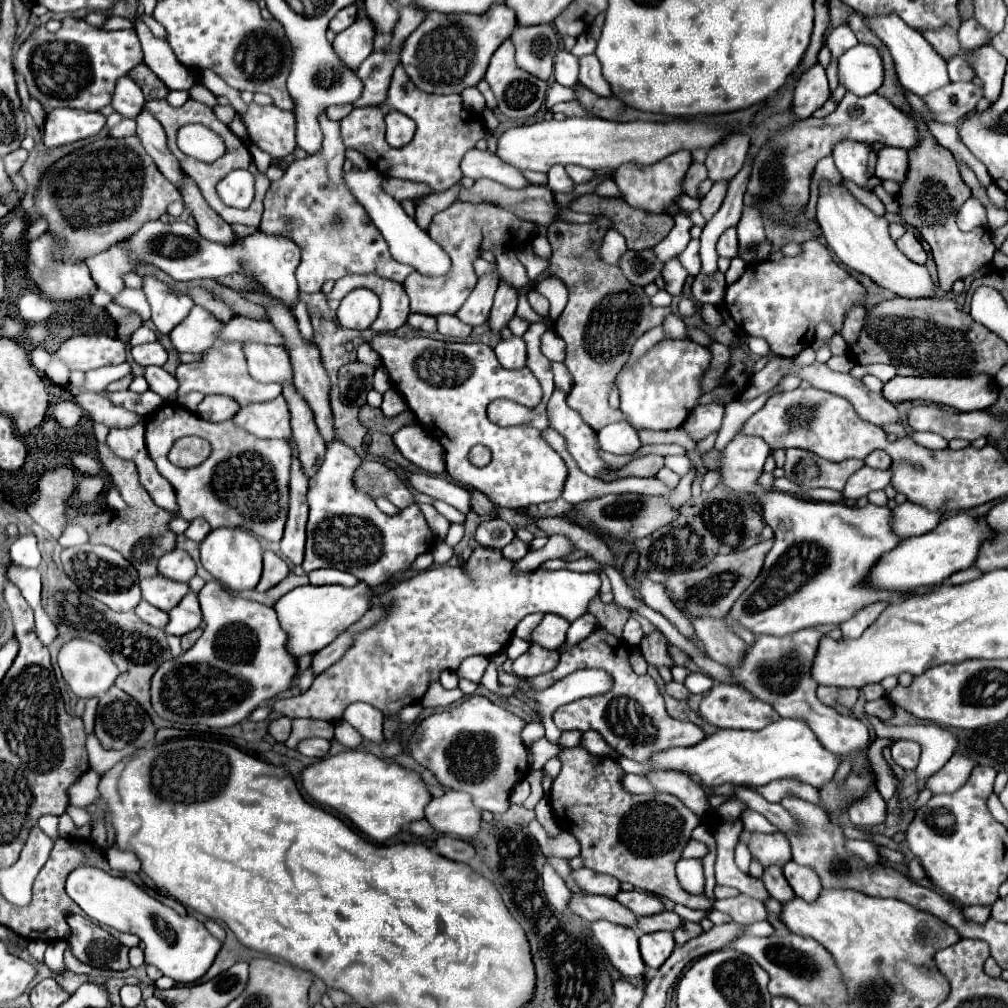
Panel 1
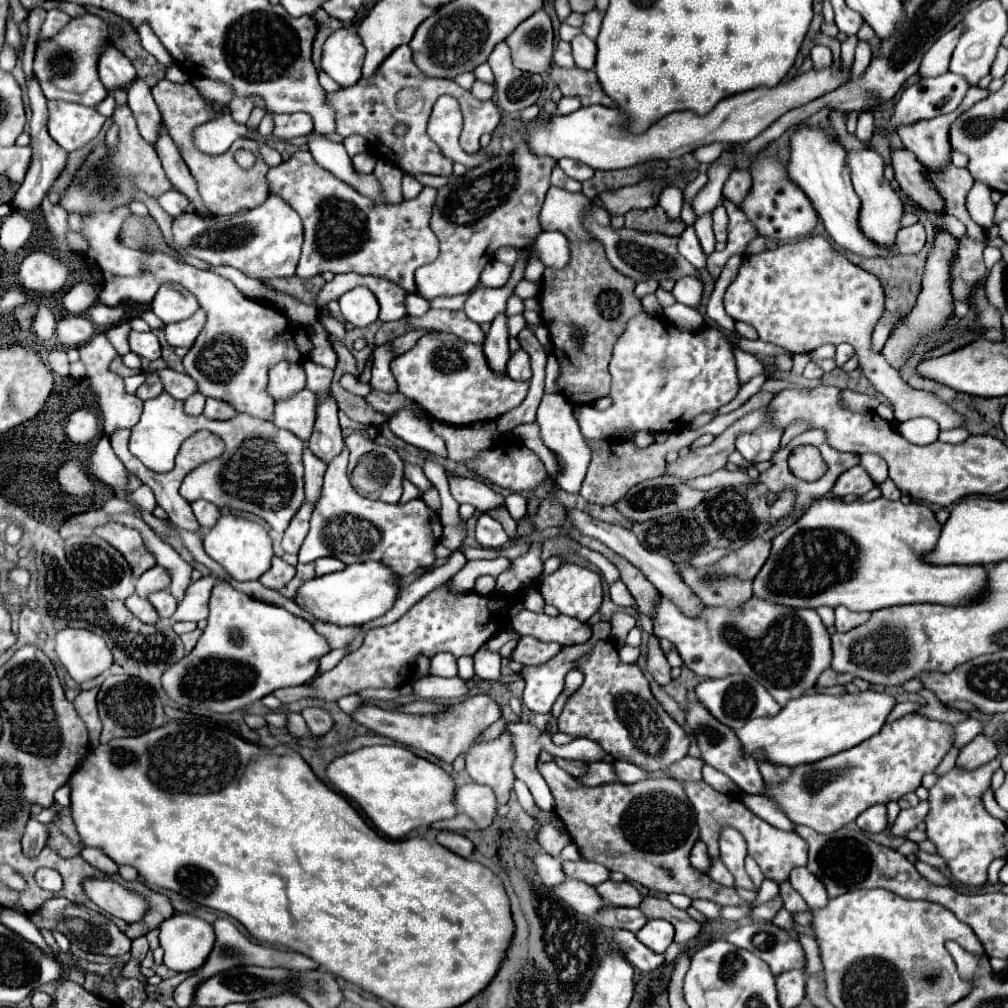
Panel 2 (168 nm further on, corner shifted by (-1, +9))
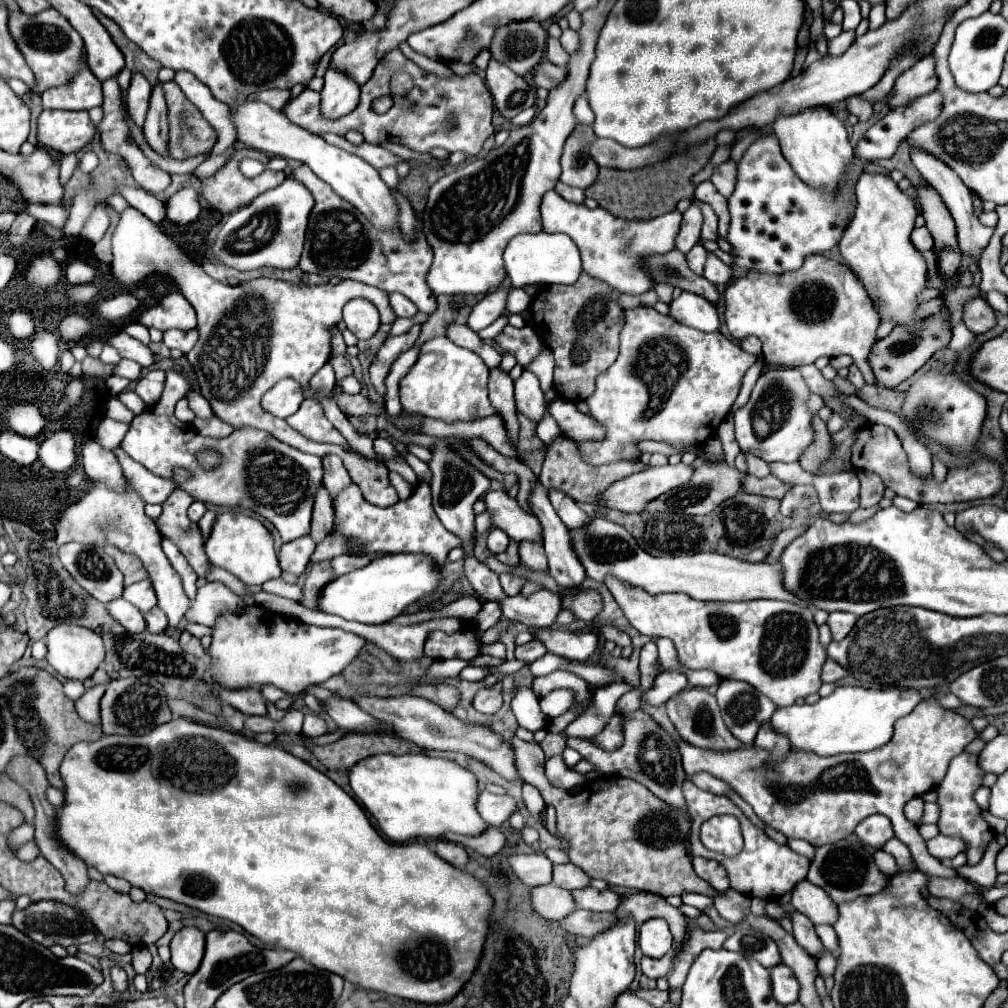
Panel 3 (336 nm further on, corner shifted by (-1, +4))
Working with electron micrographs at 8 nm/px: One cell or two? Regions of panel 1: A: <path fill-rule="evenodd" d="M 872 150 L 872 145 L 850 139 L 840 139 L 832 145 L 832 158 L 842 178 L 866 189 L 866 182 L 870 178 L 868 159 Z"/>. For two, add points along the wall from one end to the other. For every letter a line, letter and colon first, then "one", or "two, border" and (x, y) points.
A: one

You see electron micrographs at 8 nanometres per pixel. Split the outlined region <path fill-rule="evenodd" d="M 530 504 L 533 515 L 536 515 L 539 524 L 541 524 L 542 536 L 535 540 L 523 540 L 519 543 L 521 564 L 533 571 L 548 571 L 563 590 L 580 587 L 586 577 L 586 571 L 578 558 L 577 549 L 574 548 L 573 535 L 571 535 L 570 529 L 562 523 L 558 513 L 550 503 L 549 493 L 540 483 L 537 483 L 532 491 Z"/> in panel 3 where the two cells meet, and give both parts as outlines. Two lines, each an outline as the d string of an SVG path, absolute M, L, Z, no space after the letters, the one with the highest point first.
M537 483L532 491L530 504L533 515L536 515L539 524L541 524L549 574L563 590L580 587L586 577L586 571L578 558L577 549L574 548L573 535L571 535L570 529L562 523L558 513L556 513L556 510L554 510L550 503L549 493L546 492L546 489L540 483Z
M542 536L535 540L523 540L519 543L521 564L533 571L548 571L547 557Z

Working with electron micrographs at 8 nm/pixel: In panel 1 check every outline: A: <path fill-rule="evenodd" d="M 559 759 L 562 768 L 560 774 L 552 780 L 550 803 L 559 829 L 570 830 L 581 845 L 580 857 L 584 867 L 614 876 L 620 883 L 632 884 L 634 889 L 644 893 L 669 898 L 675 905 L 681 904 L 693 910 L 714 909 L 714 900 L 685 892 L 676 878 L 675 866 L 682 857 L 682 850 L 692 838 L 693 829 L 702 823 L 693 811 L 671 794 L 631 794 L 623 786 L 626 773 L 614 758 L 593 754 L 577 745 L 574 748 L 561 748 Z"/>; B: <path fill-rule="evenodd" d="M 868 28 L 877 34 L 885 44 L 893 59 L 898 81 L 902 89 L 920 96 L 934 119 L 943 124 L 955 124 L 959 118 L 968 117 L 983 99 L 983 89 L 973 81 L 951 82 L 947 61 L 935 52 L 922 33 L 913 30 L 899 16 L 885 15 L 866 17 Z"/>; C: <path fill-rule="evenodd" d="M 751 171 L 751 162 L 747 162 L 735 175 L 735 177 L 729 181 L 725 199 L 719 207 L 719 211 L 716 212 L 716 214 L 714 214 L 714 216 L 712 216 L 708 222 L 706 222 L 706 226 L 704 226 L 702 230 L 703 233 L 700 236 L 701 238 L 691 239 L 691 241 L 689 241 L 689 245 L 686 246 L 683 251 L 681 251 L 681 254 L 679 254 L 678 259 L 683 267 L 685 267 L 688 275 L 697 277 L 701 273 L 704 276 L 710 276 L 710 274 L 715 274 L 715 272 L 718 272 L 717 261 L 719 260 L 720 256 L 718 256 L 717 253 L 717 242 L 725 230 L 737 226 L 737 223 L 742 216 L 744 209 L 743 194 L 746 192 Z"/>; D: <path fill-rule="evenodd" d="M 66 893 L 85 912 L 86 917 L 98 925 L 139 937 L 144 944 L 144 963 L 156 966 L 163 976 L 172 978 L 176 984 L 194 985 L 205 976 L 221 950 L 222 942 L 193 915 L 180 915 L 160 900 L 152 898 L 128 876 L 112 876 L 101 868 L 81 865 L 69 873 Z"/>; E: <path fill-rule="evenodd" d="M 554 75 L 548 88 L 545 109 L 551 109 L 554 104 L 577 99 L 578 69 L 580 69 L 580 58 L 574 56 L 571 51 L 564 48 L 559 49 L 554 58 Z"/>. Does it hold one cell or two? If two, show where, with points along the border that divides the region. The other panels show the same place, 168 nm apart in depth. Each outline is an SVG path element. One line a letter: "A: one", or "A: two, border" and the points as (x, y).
A: one
B: two, border (951, 82), (931, 91), (922, 98)
C: two, border (700, 239), (699, 256), (700, 272)
D: one
E: two, border (553, 81), (556, 80), (564, 86), (572, 86), (578, 83)

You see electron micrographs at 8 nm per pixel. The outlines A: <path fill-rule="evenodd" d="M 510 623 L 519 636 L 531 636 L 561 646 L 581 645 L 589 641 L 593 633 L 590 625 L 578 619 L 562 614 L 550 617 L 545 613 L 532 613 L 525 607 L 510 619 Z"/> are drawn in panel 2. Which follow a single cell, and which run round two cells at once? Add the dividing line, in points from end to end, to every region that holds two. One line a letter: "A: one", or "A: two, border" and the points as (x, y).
A: one

